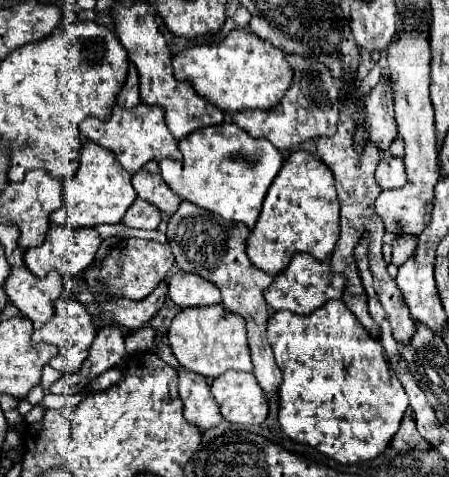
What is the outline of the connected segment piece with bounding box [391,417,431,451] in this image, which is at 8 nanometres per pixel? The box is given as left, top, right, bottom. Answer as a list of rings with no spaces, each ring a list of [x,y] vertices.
[[[405,417],[401,421],[401,427],[393,439],[393,449],[401,451],[401,449],[419,449],[419,451],[429,451],[429,443],[425,443],[425,439],[421,439],[421,435],[417,433],[417,427],[415,427],[415,421]]]

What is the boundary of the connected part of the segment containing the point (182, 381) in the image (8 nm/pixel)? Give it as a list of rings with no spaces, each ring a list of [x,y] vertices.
[[[185,369],[179,371],[179,397],[185,405],[187,423],[195,425],[201,433],[217,427],[221,423],[221,413],[217,411],[217,403],[209,395],[209,383]]]

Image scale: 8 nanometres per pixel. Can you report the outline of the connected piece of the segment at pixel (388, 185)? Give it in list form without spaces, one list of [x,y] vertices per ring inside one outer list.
[[[385,155],[379,165],[377,165],[377,171],[375,171],[375,179],[379,183],[381,189],[395,189],[395,187],[401,187],[407,179],[405,179],[405,163],[403,159],[397,159],[397,157],[391,157],[391,155]]]

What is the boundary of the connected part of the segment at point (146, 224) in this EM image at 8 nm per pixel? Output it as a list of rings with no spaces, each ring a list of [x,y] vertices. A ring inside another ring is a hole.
[[[135,199],[133,207],[125,213],[123,225],[131,229],[157,229],[161,223],[161,211],[143,199]]]

